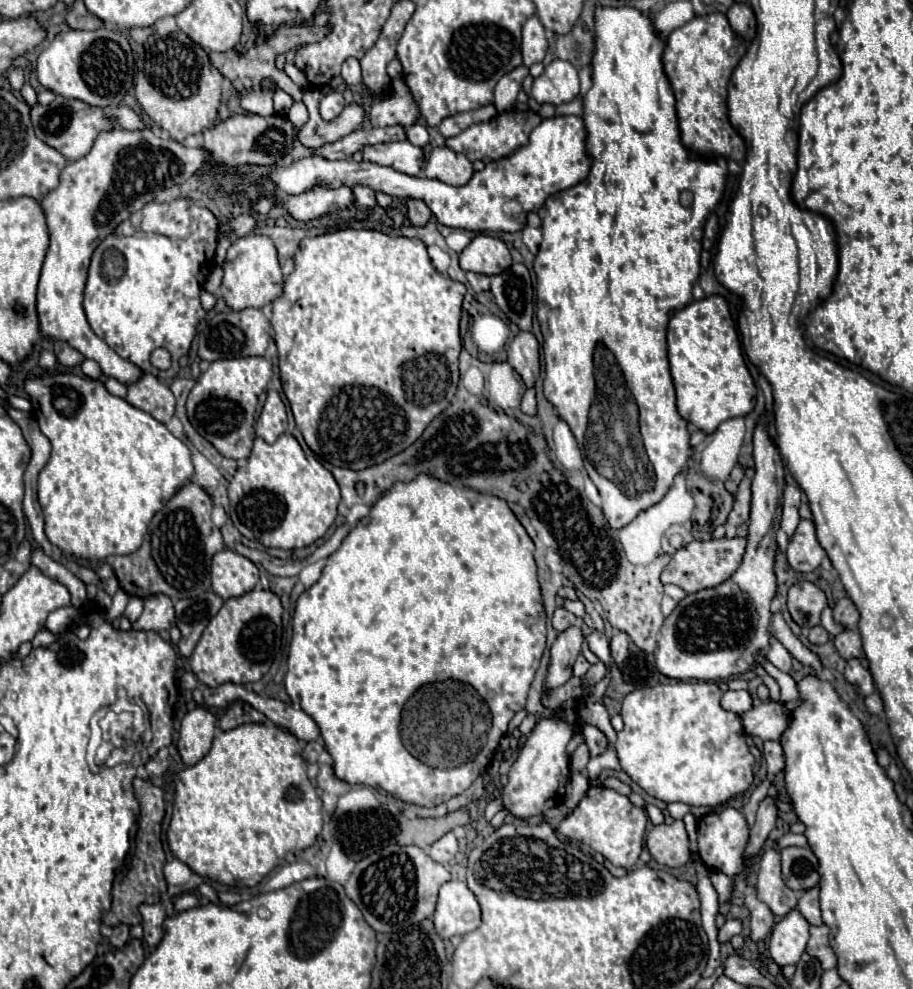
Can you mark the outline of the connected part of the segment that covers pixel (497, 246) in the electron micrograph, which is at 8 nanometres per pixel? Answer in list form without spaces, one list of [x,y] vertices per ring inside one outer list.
[[[479,233],[471,239],[467,249],[459,255],[459,265],[465,271],[475,271],[483,275],[495,275],[501,273],[511,265],[511,255],[507,245],[493,235]]]

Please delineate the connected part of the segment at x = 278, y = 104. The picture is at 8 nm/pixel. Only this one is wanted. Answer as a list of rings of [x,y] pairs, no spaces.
[[[281,89],[275,93],[273,101],[275,101],[275,111],[277,111],[277,113],[287,113],[289,107],[293,105],[293,99],[291,99],[285,91],[281,91]]]

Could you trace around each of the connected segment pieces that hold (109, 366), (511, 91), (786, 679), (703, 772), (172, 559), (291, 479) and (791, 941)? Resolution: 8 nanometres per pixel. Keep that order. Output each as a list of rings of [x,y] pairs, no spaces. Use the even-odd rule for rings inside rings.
[[[113,127],[111,131],[97,135],[85,157],[67,163],[61,171],[59,187],[41,199],[49,227],[49,249],[37,291],[41,331],[51,339],[67,341],[87,359],[95,359],[107,377],[115,377],[121,383],[131,385],[143,373],[133,363],[121,359],[89,327],[83,311],[83,291],[92,254],[119,223],[129,219],[131,213],[143,209],[163,189],[181,185],[197,169],[201,169],[205,157],[205,149],[187,149],[181,143],[159,139],[147,127],[135,131]],[[75,177],[79,177],[79,181],[75,181]],[[83,177],[99,177],[99,185],[91,185],[91,181],[83,181]]]
[[[519,65],[499,79],[499,83],[495,85],[495,101],[493,101],[499,113],[509,111],[513,107],[515,97],[521,91],[521,83],[527,77],[527,73],[529,69],[525,65]]]
[[[763,661],[765,663],[765,671],[779,683],[781,687],[781,703],[785,707],[785,711],[791,711],[793,707],[799,705],[799,693],[797,693],[797,687],[795,687],[795,681],[791,679],[789,673],[783,673],[779,671],[777,667],[773,667],[769,661]]]
[[[670,679],[668,684],[643,687],[629,693],[621,709],[625,727],[621,733],[617,733],[615,741],[615,751],[623,771],[635,783],[639,783],[645,789],[645,793],[665,803],[681,801],[695,807],[715,807],[719,803],[729,801],[735,795],[745,793],[753,783],[755,759],[749,753],[739,715],[725,711],[719,705],[719,699],[721,689],[715,683],[697,680]]]
[[[185,483],[149,523],[143,545],[131,555],[109,555],[105,561],[115,569],[121,589],[131,597],[149,597],[165,593],[173,601],[197,597],[211,589],[211,557],[221,551],[223,537],[219,527],[211,521],[213,501],[209,493],[197,483]]]
[[[283,433],[273,445],[257,437],[253,443],[253,451],[247,459],[247,467],[237,469],[237,473],[229,483],[229,501],[231,501],[229,515],[233,525],[241,531],[243,537],[259,541],[263,547],[297,549],[315,543],[333,525],[337,517],[339,499],[341,495],[335,477],[315,459],[314,455],[305,455],[305,451],[291,433]]]
[[[793,909],[783,917],[769,937],[769,957],[779,965],[795,965],[805,951],[807,939],[809,939],[809,921]]]

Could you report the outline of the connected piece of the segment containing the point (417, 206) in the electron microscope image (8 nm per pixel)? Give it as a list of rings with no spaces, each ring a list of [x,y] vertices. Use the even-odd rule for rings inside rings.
[[[409,199],[409,201],[407,201],[407,207],[409,207],[407,217],[409,217],[409,221],[411,221],[413,227],[423,227],[423,225],[429,221],[431,211],[429,211],[429,207],[427,207],[423,201]]]

